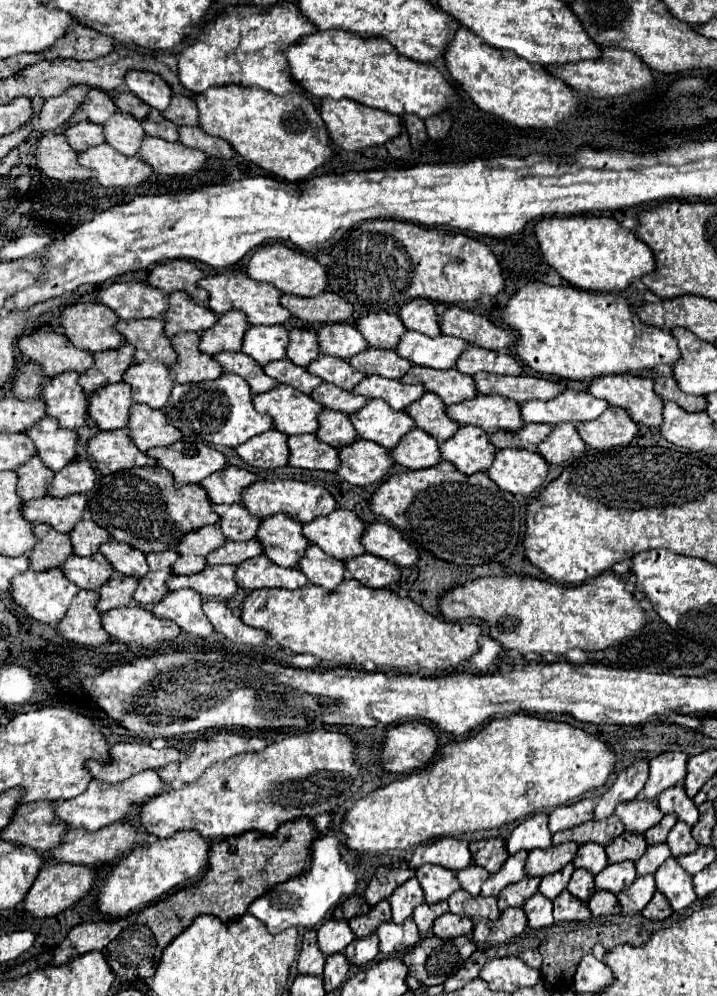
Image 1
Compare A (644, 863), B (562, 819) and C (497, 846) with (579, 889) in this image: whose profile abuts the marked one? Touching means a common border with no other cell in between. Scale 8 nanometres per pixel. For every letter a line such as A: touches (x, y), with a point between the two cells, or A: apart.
A: apart
B: apart
C: apart

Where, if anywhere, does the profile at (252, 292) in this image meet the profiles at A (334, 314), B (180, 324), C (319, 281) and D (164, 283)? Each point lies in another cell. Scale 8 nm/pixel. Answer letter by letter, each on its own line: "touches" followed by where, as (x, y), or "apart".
A: touches (284, 307)
B: touches (211, 311)
C: touches (263, 281)
D: touches (204, 289)

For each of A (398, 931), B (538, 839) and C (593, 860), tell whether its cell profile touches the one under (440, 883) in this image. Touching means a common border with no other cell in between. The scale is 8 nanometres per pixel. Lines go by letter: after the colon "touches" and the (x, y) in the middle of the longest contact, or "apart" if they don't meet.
A: apart
B: apart
C: apart

